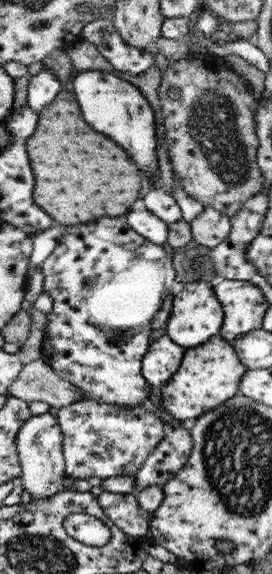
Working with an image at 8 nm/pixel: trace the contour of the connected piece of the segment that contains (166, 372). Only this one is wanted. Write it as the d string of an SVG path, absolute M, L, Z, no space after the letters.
M158 335L156 339L150 345L149 351L145 353L141 369L150 385L163 387L178 371L184 349L181 345L176 345L173 339L168 339L166 335L164 337Z

